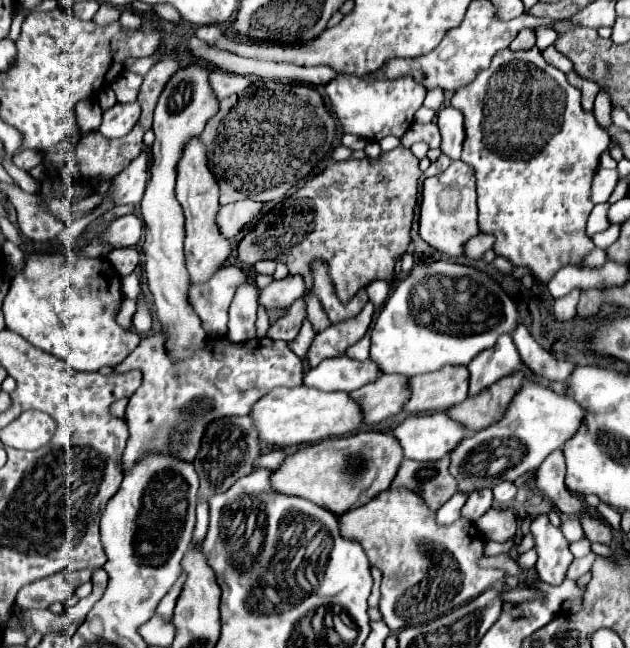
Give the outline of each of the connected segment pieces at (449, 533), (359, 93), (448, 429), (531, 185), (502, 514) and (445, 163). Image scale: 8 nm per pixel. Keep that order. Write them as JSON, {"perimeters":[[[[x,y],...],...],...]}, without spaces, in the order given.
{"perimeters":[[[[405,487],[383,491],[367,505],[343,513],[339,525],[345,537],[363,545],[369,563],[383,573],[379,609],[391,631],[435,621],[505,577],[503,569],[479,567],[477,561],[485,557],[485,541],[475,539],[477,531],[469,519],[459,517],[453,525],[437,525],[435,511]]],[[[339,75],[327,87],[327,95],[331,97],[331,107],[337,113],[343,131],[361,135],[369,141],[379,141],[387,135],[401,137],[413,123],[415,111],[421,107],[427,89],[413,81],[413,77],[397,77],[393,81],[383,77],[353,77]]],[[[447,411],[407,417],[395,431],[405,459],[437,461],[449,455],[465,437],[465,425],[453,421]]],[[[537,47],[517,53],[505,49],[493,57],[489,69],[453,95],[451,105],[465,115],[467,137],[461,159],[475,169],[479,229],[495,235],[493,251],[519,267],[533,269],[541,283],[547,283],[565,265],[581,267],[585,255],[595,249],[585,233],[587,217],[593,209],[591,181],[599,167],[599,155],[611,143],[593,113],[581,109],[581,91],[567,81],[563,71],[549,65]]],[[[489,509],[475,521],[479,533],[493,541],[507,541],[517,533],[517,515],[509,509]]],[[[441,155],[437,161],[431,163],[431,167],[429,167],[423,175],[425,175],[425,177],[429,177],[429,175],[439,175],[439,173],[443,173],[443,171],[449,167],[449,163],[451,163],[451,159],[449,159],[447,155]]]]}

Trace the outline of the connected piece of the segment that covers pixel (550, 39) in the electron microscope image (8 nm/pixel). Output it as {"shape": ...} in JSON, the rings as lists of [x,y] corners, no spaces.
{"shape":[[[537,27],[535,29],[535,35],[537,35],[537,47],[543,51],[545,47],[553,45],[555,39],[557,39],[557,33],[553,29],[545,29],[545,27]]]}

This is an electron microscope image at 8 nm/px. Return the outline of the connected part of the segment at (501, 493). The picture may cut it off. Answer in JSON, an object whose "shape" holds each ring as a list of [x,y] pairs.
{"shape":[[[501,481],[493,487],[493,499],[495,499],[495,505],[505,505],[509,503],[517,493],[517,485],[513,481]]]}

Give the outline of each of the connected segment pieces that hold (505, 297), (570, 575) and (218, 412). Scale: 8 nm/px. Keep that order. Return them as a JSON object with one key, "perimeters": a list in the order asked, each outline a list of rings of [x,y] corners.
{"perimeters":[[[[435,261],[429,265],[415,267],[409,277],[395,283],[371,331],[371,359],[379,365],[383,373],[401,373],[407,377],[431,373],[443,369],[445,365],[469,365],[477,357],[477,353],[495,347],[499,335],[511,335],[517,325],[517,303],[495,279],[469,265]]],[[[589,553],[589,555],[583,557],[583,559],[573,559],[573,563],[571,563],[569,571],[567,571],[567,579],[579,579],[579,577],[583,577],[585,573],[589,573],[593,561],[595,561],[595,555],[593,555],[593,553]]],[[[163,333],[143,337],[137,349],[115,367],[115,371],[131,369],[143,373],[143,383],[129,399],[125,413],[131,433],[123,453],[125,469],[147,451],[163,451],[193,461],[201,445],[201,433],[209,421],[217,417],[249,415],[249,409],[273,387],[297,387],[303,383],[305,375],[303,361],[287,347],[287,343],[271,341],[269,337],[251,339],[241,345],[209,339],[201,353],[175,365],[165,351]]]]}

